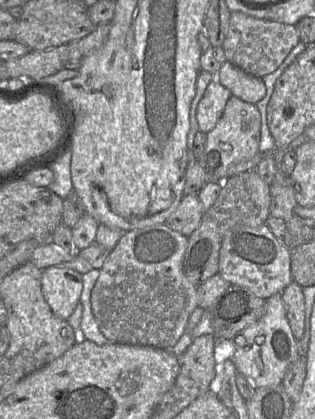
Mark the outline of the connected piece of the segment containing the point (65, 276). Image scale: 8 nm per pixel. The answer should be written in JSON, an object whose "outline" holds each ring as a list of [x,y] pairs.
{"outline":[[[50,266],[42,271],[41,288],[54,315],[67,320],[80,301],[83,274],[65,267]]]}

